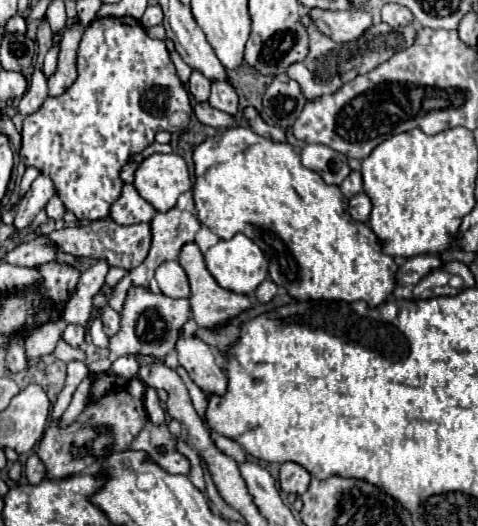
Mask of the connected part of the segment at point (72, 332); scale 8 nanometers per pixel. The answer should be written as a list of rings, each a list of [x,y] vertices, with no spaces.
[[[68,324],[68,328],[64,330],[62,338],[64,338],[64,342],[68,342],[70,346],[78,348],[78,346],[84,344],[84,334],[86,334],[86,330],[84,330],[82,326],[78,326],[78,324]]]

